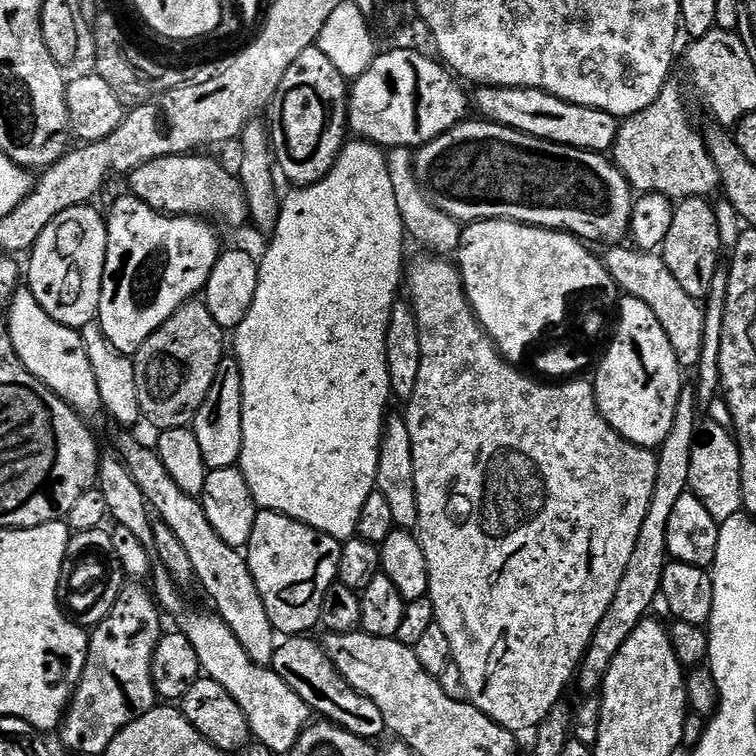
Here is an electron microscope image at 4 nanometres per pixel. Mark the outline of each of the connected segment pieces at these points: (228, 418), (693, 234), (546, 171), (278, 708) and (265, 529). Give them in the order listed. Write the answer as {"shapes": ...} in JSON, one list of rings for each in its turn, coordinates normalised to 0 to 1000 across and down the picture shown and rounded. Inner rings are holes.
{"shapes":[[[[302,471],[290,481],[288,493],[279,507],[267,537],[261,542],[254,560],[267,606],[278,622],[311,618],[319,603],[320,593],[320,516],[319,492],[311,472]]],[[[914,259],[910,265],[898,266],[886,286],[886,307],[881,310],[880,320],[876,324],[876,337],[881,352],[886,354],[888,362],[892,362],[892,368],[901,374],[902,384],[921,396],[933,396],[947,360],[954,358],[955,349],[952,349],[951,339],[954,333],[955,327],[951,317],[950,295],[946,288],[943,271],[935,263],[925,259]]],[[[615,156],[610,164],[590,172],[579,183],[574,183],[569,189],[560,190],[548,206],[548,221],[550,225],[550,239],[556,242],[557,249],[566,255],[567,265],[577,271],[582,279],[589,280],[591,286],[599,286],[610,294],[628,294],[632,291],[680,291],[685,296],[697,296],[705,302],[729,302],[742,307],[754,307],[758,312],[774,319],[784,320],[790,317],[798,325],[815,325],[821,321],[824,312],[832,311],[835,299],[836,272],[839,266],[839,250],[831,242],[831,237],[820,229],[820,224],[803,205],[792,201],[778,201],[775,197],[759,197],[749,192],[738,192],[730,187],[722,187],[717,183],[704,181],[698,176],[687,175],[683,171],[675,171],[668,165],[651,163],[639,156]]],[[[210,749],[202,750],[198,758],[200,771],[206,771],[204,787],[216,808],[233,815],[231,829],[249,845],[251,854],[257,854],[257,865],[262,865],[265,888],[274,898],[288,902],[288,907],[299,907],[304,923],[320,934],[320,944],[325,944],[329,970],[360,996],[385,996],[392,983],[397,981],[410,958],[410,938],[358,882],[339,878],[320,860],[315,844],[304,839],[304,828],[294,823],[294,817],[284,812],[274,815],[270,810],[258,810],[254,804],[243,804],[239,778],[220,759],[220,754]]],[[[340,676],[336,701],[325,721],[325,739],[331,749],[331,759],[341,775],[341,786],[347,786],[352,812],[357,812],[357,823],[366,837],[385,844],[411,837],[411,831],[423,825],[426,791],[438,772],[447,767],[450,721],[451,716],[443,714],[437,706],[415,701],[409,693],[374,683],[370,677]]]]}

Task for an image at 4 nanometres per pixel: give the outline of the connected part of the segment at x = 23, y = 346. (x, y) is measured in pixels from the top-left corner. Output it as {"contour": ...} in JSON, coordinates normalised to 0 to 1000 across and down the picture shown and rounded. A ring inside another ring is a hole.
{"contour":[[[36,378],[24,380],[8,407],[8,414],[11,414],[8,427],[13,452],[29,484],[34,484],[34,489],[40,489],[40,495],[56,504],[73,524],[82,525],[98,544],[111,552],[112,557],[122,558],[127,549],[134,548],[135,538],[130,507],[124,488],[119,484],[107,440],[66,421],[66,415],[56,410],[50,394],[45,394],[45,389]]]}

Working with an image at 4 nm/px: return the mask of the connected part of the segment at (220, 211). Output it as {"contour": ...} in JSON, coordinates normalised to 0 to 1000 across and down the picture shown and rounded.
{"contour":[[[245,204],[241,206],[216,206],[204,209],[204,214],[193,214],[183,220],[168,234],[173,258],[181,259],[193,272],[202,275],[205,280],[218,286],[258,286],[274,288],[276,292],[296,291],[302,302],[317,302],[329,295],[327,262],[316,237],[308,229],[302,229],[294,218],[275,204]]]}

